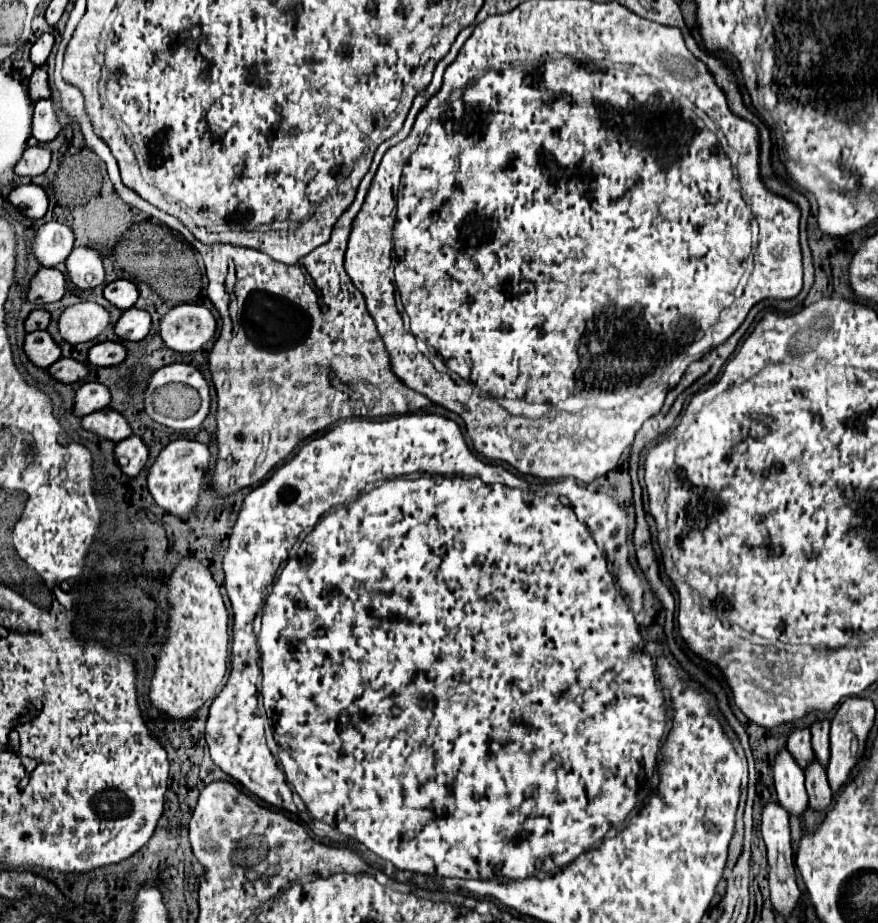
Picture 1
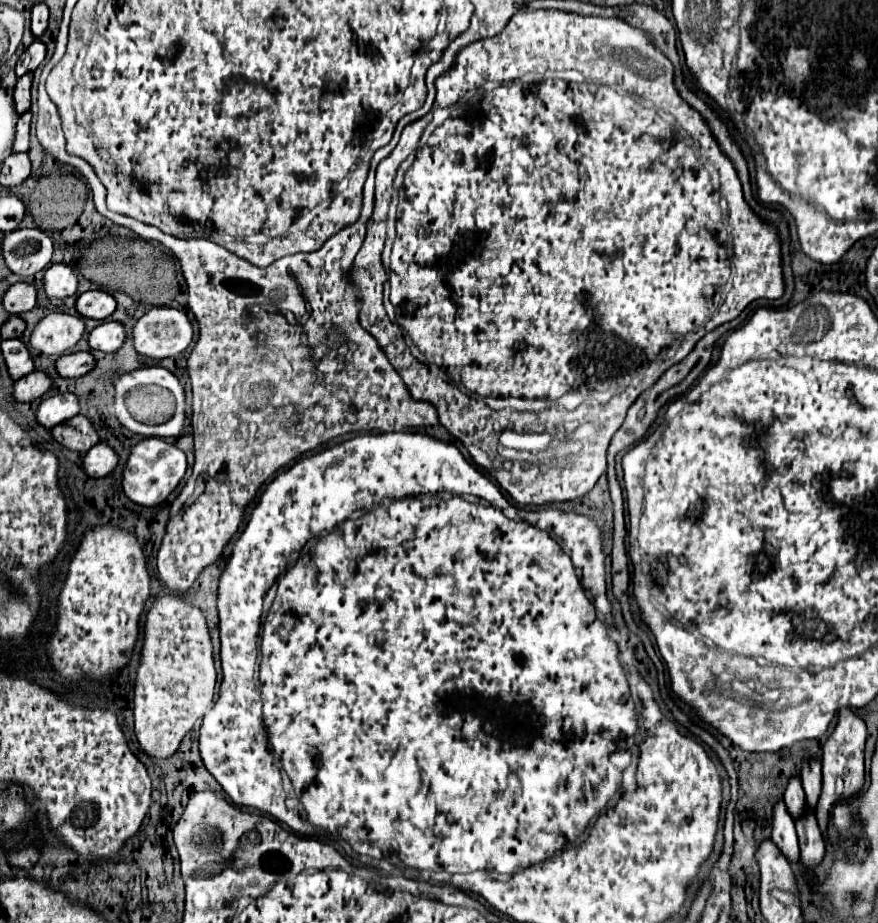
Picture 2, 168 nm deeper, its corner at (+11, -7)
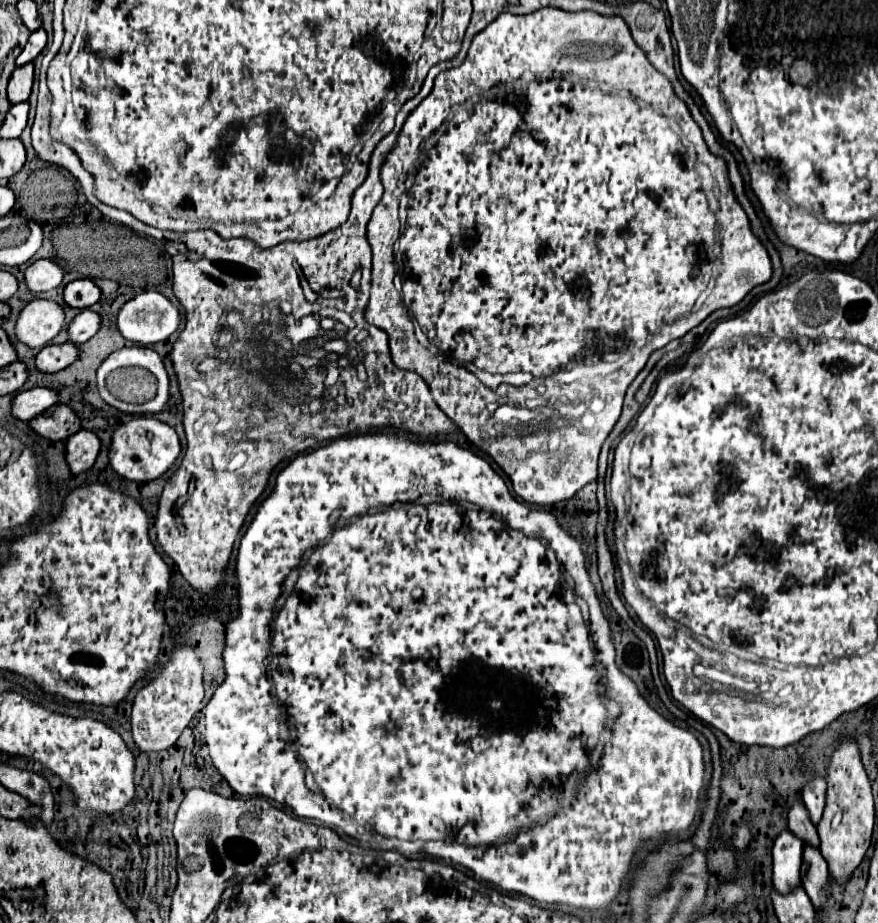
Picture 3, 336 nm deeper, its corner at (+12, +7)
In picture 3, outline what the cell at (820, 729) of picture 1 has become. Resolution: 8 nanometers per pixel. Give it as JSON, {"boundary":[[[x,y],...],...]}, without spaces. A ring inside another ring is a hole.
{"boundary":[[[812,779],[810,783],[804,785],[802,789],[802,801],[810,811],[812,823],[816,825],[822,817],[822,809],[824,809],[824,799],[826,799],[826,781],[824,779]]]}

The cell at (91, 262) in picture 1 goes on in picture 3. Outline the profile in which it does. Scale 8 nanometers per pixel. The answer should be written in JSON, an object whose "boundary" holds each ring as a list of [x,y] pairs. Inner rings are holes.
{"boundary":[[[38,259],[26,269],[26,285],[30,291],[50,291],[64,279],[64,269],[52,259]]]}

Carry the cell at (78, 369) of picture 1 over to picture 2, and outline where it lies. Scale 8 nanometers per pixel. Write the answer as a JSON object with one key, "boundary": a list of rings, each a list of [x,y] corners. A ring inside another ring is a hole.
{"boundary":[[[33,371],[21,379],[17,379],[13,383],[13,399],[19,401],[19,403],[25,403],[25,401],[33,401],[33,399],[39,399],[47,389],[51,387],[49,383],[49,377],[41,371]]]}

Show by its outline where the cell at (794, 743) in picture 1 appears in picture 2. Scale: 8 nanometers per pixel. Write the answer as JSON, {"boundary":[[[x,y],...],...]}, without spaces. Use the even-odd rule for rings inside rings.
{"boundary":[[[793,777],[787,785],[787,791],[785,791],[785,805],[789,807],[789,815],[793,817],[793,821],[799,819],[799,813],[805,813],[805,793],[803,793],[803,787],[801,787],[801,781],[799,777]]]}

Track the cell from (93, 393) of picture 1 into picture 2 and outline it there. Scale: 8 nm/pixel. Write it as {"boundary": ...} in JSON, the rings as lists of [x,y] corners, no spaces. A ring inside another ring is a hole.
{"boundary":[[[65,393],[65,395],[53,395],[49,399],[45,399],[39,407],[37,407],[37,423],[43,425],[45,429],[55,427],[57,423],[63,423],[71,417],[75,417],[79,413],[79,399],[73,393]]]}

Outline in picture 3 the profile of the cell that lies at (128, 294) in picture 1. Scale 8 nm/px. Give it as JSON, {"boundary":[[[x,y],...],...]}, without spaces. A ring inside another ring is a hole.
{"boundary":[[[78,279],[66,285],[64,289],[64,301],[70,307],[78,307],[78,309],[88,309],[94,303],[98,303],[102,297],[100,287],[92,281],[92,279]]]}

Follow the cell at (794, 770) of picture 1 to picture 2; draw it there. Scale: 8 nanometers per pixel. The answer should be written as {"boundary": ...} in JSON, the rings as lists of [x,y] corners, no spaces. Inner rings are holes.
{"boundary":[[[783,801],[775,805],[773,813],[773,833],[771,841],[779,847],[779,851],[787,857],[787,861],[797,863],[799,861],[799,845],[797,845],[797,833],[795,833],[795,823],[791,815],[787,813],[787,807]]]}

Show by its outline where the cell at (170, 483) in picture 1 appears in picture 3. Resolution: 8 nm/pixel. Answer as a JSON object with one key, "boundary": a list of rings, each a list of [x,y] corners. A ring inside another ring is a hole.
{"boundary":[[[138,417],[116,429],[112,437],[112,447],[110,447],[110,465],[124,479],[130,479],[136,483],[148,483],[162,477],[174,465],[180,451],[182,451],[182,445],[174,427],[154,417],[152,419]]]}

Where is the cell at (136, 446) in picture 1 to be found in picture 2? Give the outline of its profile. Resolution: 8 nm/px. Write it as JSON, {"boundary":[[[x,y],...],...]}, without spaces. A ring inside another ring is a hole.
{"boundary":[[[97,443],[83,455],[83,469],[87,477],[93,479],[105,477],[115,469],[115,465],[117,465],[117,455],[113,453],[113,449],[109,449],[107,443]]]}

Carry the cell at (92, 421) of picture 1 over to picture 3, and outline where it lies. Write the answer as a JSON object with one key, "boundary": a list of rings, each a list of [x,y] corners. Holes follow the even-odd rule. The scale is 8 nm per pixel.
{"boundary":[[[54,405],[34,417],[30,425],[38,435],[52,441],[64,441],[82,429],[82,421],[76,417],[76,413],[72,413],[70,405]]]}

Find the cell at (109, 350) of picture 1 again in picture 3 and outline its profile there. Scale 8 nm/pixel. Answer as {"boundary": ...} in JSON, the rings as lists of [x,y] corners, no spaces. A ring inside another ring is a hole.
{"boundary":[[[72,341],[62,345],[46,345],[36,355],[36,367],[44,373],[56,373],[72,365],[72,361],[76,361],[76,353],[78,353],[78,345],[74,345]]]}

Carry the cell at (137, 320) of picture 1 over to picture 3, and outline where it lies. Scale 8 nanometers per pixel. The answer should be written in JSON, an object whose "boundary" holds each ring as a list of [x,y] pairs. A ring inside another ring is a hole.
{"boundary":[[[86,309],[80,315],[76,315],[76,319],[68,325],[68,333],[70,333],[70,341],[80,345],[88,339],[92,339],[96,333],[100,331],[100,315]]]}

